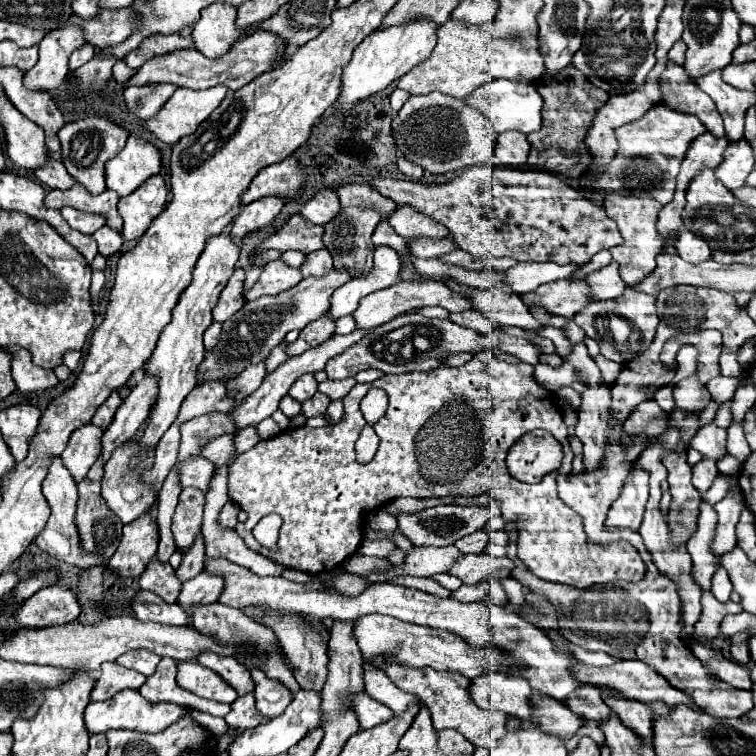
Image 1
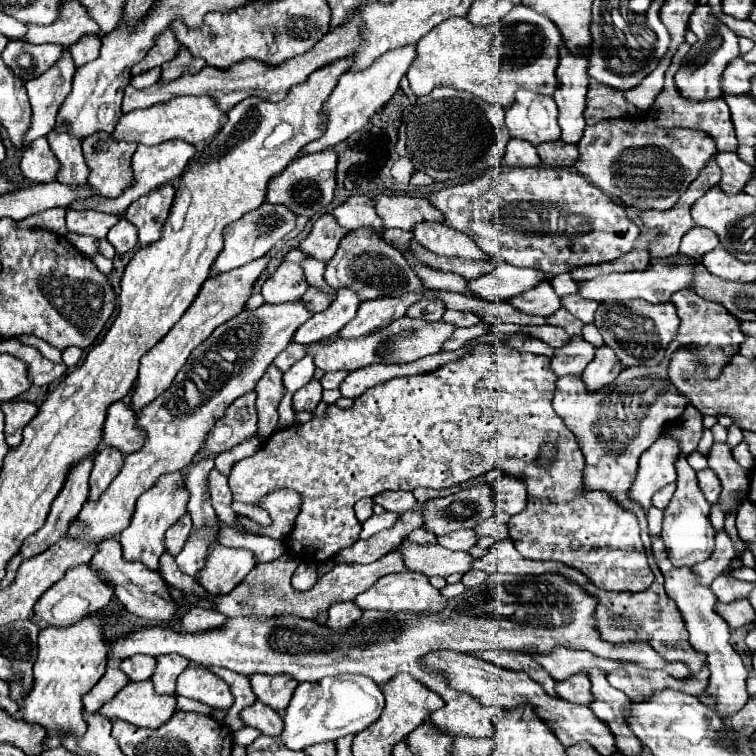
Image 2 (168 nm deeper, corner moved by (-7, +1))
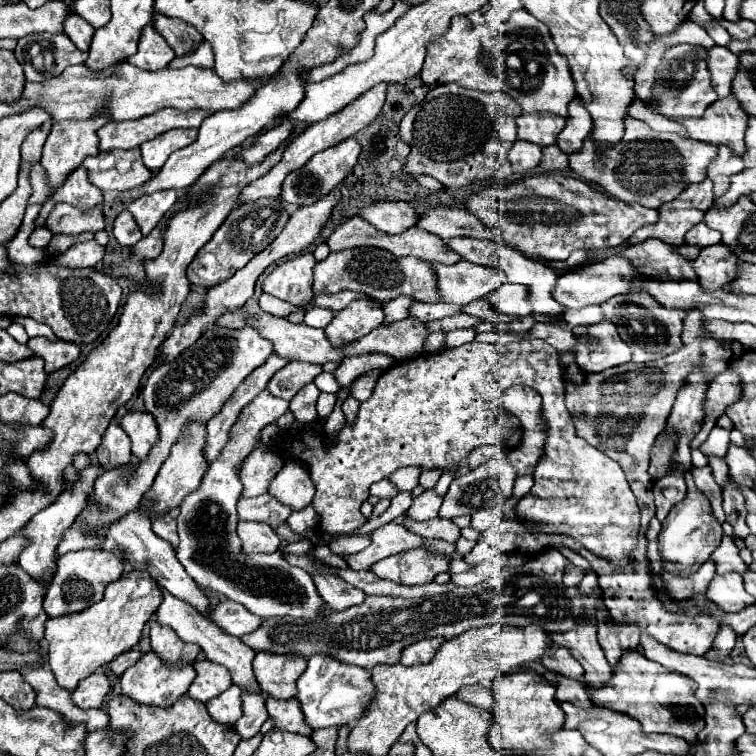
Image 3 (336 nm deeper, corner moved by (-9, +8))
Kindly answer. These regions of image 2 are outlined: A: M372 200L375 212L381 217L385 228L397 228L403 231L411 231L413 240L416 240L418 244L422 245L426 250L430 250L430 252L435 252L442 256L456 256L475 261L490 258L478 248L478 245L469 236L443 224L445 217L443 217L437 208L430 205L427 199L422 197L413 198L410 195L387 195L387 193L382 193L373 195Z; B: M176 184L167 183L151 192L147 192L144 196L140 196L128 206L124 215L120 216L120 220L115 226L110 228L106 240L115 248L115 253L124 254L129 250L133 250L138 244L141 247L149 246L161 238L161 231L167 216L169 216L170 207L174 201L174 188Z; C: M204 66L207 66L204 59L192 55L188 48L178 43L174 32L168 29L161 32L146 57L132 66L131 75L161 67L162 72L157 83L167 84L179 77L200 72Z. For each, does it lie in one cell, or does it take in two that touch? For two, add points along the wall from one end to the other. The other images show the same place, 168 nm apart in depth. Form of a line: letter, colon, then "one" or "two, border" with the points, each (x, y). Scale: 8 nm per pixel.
A: two, border (442, 223), (434, 220), (422, 220), (412, 231)
B: two, border (122, 215), (136, 229), (139, 243)
C: two, border (181, 45), (175, 57), (165, 61), (160, 66)

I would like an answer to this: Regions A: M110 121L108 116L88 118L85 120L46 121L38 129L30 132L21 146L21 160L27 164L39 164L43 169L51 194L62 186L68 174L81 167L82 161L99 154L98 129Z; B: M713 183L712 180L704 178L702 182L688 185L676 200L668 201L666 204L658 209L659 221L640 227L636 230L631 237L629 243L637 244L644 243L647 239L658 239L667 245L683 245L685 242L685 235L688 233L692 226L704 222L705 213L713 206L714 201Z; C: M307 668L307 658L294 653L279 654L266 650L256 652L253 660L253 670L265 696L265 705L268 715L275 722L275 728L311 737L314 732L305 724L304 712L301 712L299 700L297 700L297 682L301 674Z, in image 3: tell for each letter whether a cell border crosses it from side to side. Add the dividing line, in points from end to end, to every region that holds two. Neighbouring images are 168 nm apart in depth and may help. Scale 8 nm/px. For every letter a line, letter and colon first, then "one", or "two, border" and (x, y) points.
A: two, border (53, 122), (44, 141), (39, 163)
B: one
C: two, border (265, 696), (269, 695), (273, 698), (296, 697)

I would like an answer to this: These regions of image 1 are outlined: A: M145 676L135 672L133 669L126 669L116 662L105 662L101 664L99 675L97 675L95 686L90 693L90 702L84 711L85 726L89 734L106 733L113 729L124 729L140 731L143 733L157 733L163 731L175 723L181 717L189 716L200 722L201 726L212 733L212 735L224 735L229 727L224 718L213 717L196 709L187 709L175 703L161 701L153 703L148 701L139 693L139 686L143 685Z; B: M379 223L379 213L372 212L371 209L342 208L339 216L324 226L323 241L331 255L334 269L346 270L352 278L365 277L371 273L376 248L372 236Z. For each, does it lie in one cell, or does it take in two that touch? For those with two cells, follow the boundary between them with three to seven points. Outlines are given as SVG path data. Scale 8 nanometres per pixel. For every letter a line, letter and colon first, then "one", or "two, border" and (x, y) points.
A: two, border (137, 690), (134, 688), (123, 688), (109, 698), (91, 701)
B: one

